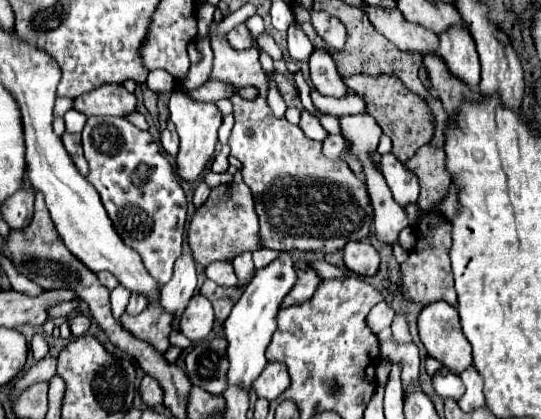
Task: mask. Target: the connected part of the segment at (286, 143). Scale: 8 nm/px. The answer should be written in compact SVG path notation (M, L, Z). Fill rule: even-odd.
M212 39L214 51L214 71L212 79L226 79L236 87L256 87L258 97L252 101L234 95L230 101L234 105L236 123L230 135L230 155L242 161L242 177L250 187L254 197L254 209L260 221L260 245L274 251L320 251L334 253L340 251L348 241L360 241L368 237L372 225L372 205L368 203L364 181L356 179L356 175L342 161L326 159L320 153L322 143L308 139L300 127L288 123L286 119L276 119L266 103L266 75L258 61L258 47L250 47L244 51L236 51L230 47L228 39Z

